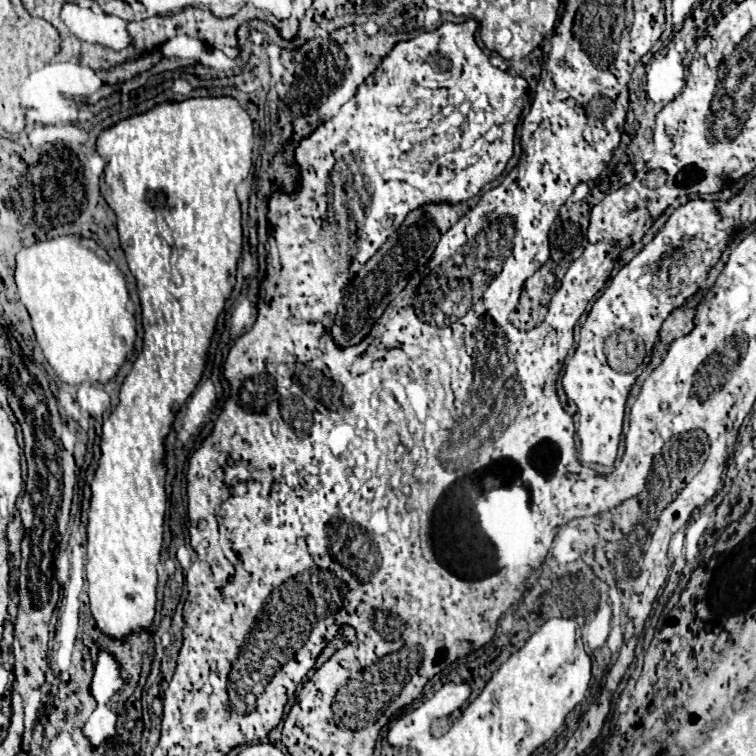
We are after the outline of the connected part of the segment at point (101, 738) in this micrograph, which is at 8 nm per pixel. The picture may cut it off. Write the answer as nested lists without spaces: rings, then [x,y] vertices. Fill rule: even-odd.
[[[98,705],[84,725],[84,737],[88,739],[92,749],[96,749],[114,735],[116,735],[116,713],[108,705]]]

